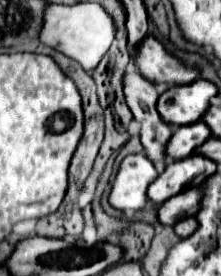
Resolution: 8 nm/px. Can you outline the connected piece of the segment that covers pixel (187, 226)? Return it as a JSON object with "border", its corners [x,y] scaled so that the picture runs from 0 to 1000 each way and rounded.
{"border":[[[842,786],[842,793],[824,793],[824,801],[805,801],[796,815],[787,815],[787,837],[796,837],[796,851],[805,859],[851,859],[851,851],[869,851],[878,844],[878,830],[887,830],[887,793],[878,786]]]}

